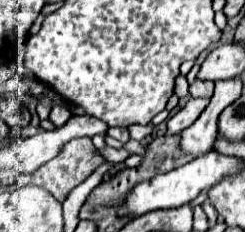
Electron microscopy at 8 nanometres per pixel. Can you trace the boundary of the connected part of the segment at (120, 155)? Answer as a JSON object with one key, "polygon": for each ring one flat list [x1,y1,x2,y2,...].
{"polygon":[[102,148,100,152,104,154,104,158,106,158,108,162,124,162,124,160,128,158,128,154,130,154,130,152,126,152,124,148,122,148,122,150,116,150,116,148]]}

